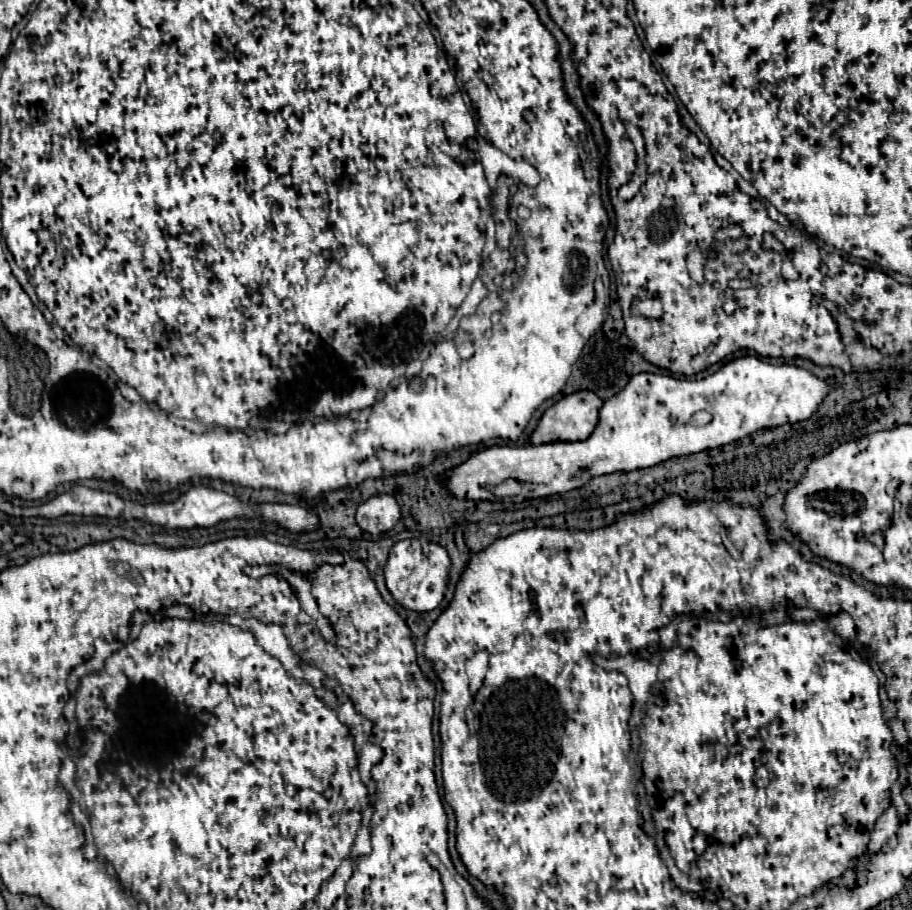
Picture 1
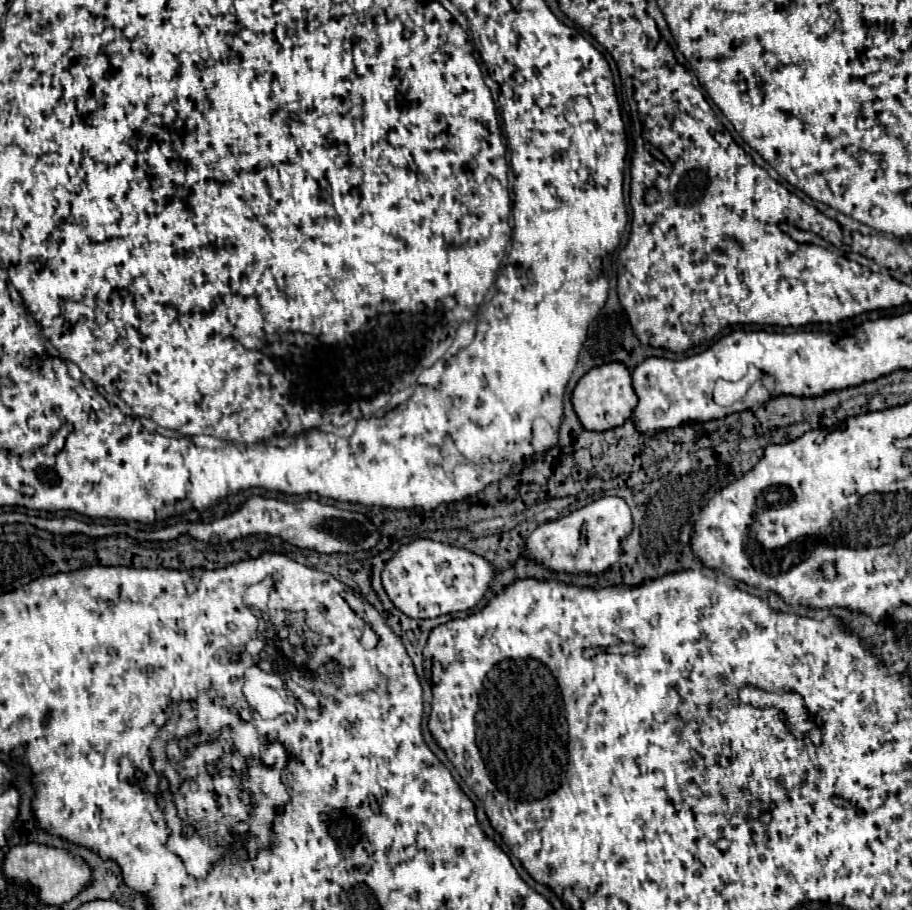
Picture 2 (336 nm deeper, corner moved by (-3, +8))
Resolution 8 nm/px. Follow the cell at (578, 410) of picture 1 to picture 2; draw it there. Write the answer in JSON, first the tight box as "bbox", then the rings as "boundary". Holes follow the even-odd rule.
{"bbox":[572,362,638,432],"boundary":[[[618,362],[592,368],[576,384],[574,394],[572,394],[572,404],[574,404],[574,410],[586,430],[602,432],[602,430],[622,426],[632,416],[632,410],[638,404],[638,396],[632,388],[630,370],[626,368],[626,364],[618,364]]]}

